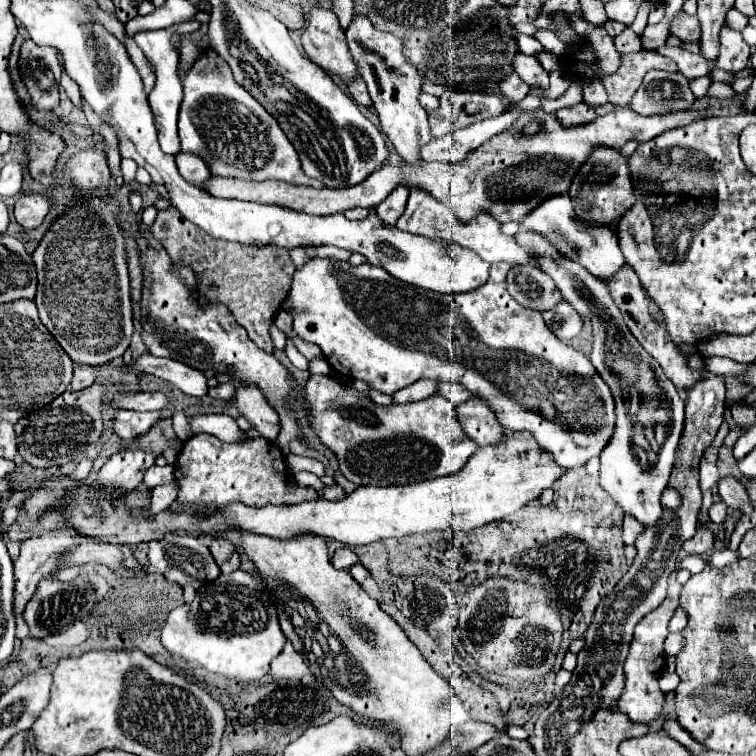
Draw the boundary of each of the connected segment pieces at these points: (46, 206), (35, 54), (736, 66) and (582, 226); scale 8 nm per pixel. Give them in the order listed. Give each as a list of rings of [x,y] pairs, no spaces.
[[[28,194],[28,196],[20,196],[16,200],[16,206],[14,206],[14,218],[20,226],[32,230],[36,228],[44,216],[48,214],[50,210],[50,202],[46,196],[42,194]]]
[[[26,40],[20,46],[18,70],[36,110],[46,110],[44,106],[54,106],[52,102],[60,102],[60,64],[54,48],[38,48],[32,40]]]
[[[724,28],[720,32],[720,54],[716,66],[726,72],[740,72],[748,66],[750,60],[750,46],[742,40],[740,32]]]
[[[550,198],[544,204],[540,204],[526,220],[524,220],[524,230],[532,230],[542,234],[548,242],[554,244],[554,248],[568,256],[574,258],[574,262],[582,264],[590,274],[596,278],[608,280],[612,274],[616,274],[626,262],[624,256],[618,248],[618,238],[610,230],[610,226],[592,226],[586,222],[578,222],[576,216],[572,216],[572,204],[566,198]]]

